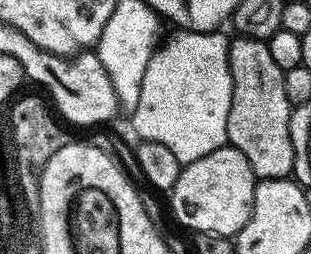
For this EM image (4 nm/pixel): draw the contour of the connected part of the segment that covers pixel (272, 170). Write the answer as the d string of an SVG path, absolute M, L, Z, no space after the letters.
M241 36L235 39L230 42L232 104L228 108L226 141L248 156L255 179L290 178L294 173L290 135L292 107L284 92L284 72L272 60L272 52L268 52L263 39Z

